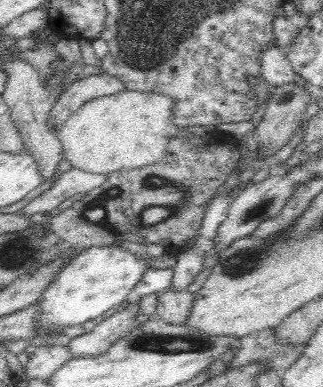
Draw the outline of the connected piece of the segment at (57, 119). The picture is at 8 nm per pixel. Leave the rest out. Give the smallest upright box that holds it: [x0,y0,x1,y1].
[47,73,126,129]

